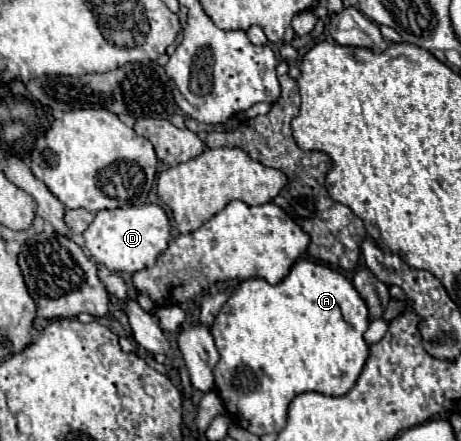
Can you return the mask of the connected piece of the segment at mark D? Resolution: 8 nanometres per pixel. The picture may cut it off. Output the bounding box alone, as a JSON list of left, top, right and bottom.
[85,205,171,273]

